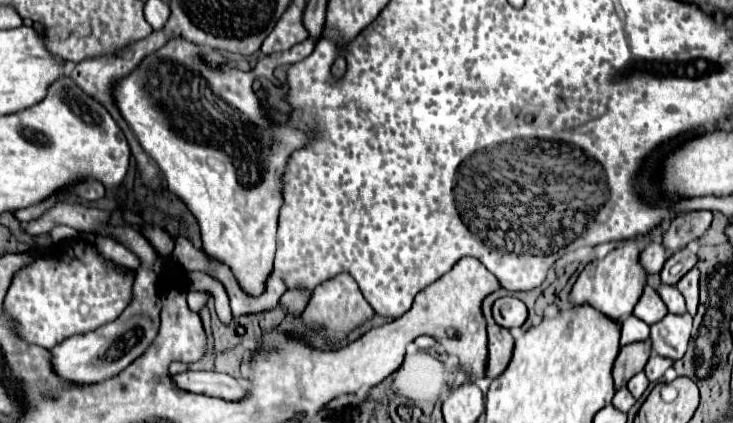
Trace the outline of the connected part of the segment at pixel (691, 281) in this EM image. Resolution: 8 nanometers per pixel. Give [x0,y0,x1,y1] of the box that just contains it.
[677,268,699,316]

